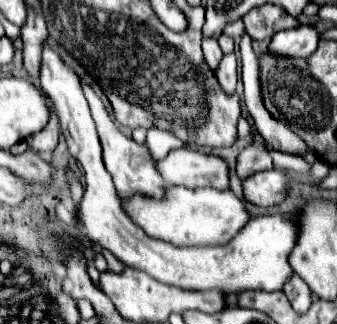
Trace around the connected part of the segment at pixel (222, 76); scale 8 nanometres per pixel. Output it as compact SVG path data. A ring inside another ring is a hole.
M226 54L218 66L216 78L222 86L222 90L226 94L234 94L236 90L236 82L238 82L238 74L236 74L236 56L234 54Z

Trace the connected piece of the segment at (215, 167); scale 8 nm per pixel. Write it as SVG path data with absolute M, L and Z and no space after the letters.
M178 148L158 162L158 170L172 186L230 190L228 162L214 154L204 154L192 148Z

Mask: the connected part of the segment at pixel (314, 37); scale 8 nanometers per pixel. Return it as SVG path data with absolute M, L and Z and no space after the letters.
M300 26L294 30L282 30L272 36L268 46L270 54L286 58L308 58L318 46L320 34L312 26Z

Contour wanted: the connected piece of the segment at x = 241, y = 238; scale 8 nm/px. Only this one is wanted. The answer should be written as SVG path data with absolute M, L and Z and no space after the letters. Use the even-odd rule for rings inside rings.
M44 44L42 52L42 72L40 72L42 90L52 98L58 112L62 132L68 144L70 154L74 156L86 172L86 190L80 204L78 218L84 224L86 236L114 252L118 260L126 266L142 270L152 278L188 290L224 290L226 294L244 292L244 290L282 290L282 286L294 276L294 270L288 264L288 256L296 246L300 234L300 214L266 214L252 218L228 244L224 246L174 246L166 240L148 236L132 218L126 214L122 200L116 194L112 176L106 172L102 162L102 148L92 120L88 102L82 92L78 76L60 60L60 56Z

